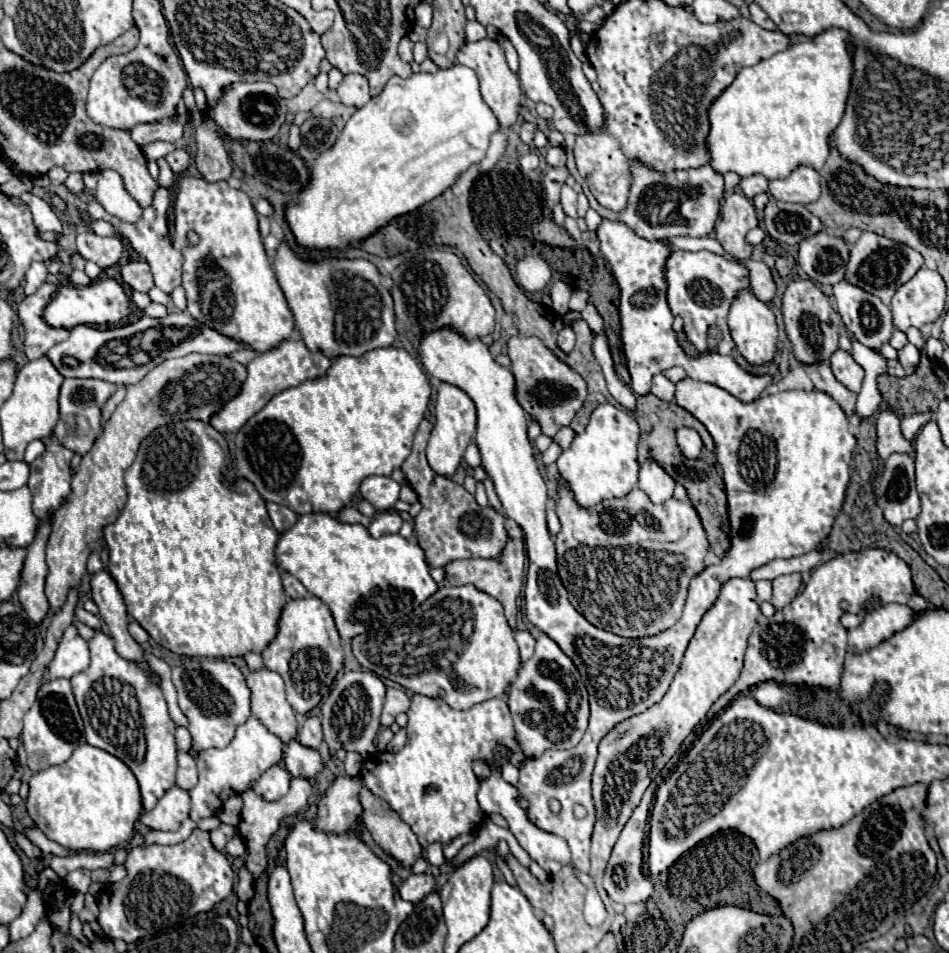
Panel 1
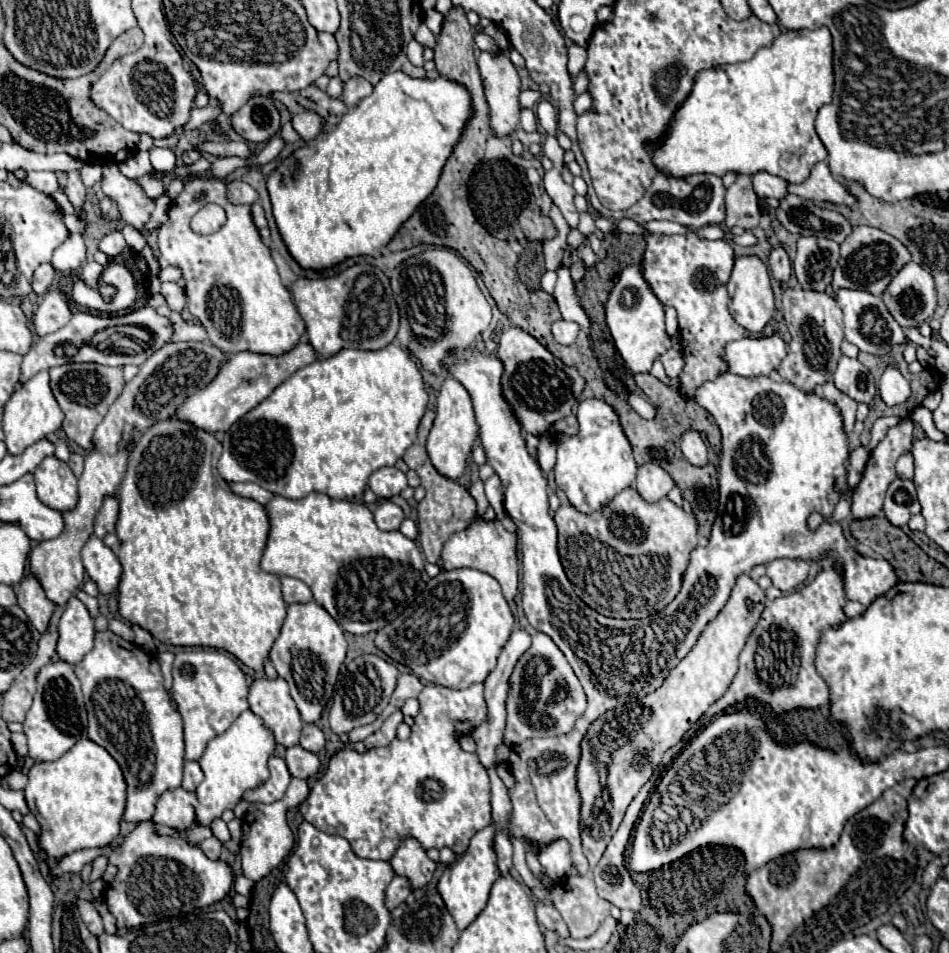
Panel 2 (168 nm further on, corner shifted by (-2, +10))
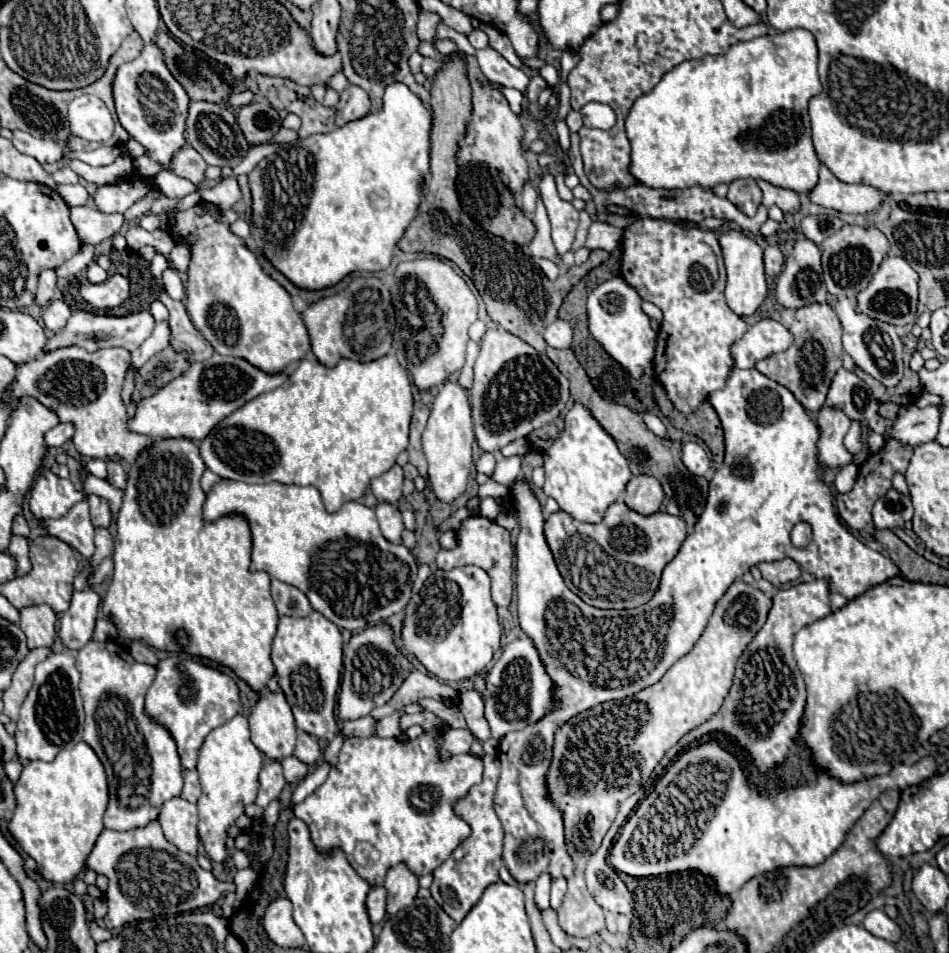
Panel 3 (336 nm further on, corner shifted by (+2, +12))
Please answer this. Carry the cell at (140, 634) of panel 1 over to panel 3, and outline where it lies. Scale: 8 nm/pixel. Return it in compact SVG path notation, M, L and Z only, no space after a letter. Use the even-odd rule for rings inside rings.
M138 640L130 644L130 654L132 654L134 660L138 660L138 662L146 662L146 664L152 664L152 666L158 664L158 658L154 656L154 652L152 652L146 644L142 644L142 642L138 642Z

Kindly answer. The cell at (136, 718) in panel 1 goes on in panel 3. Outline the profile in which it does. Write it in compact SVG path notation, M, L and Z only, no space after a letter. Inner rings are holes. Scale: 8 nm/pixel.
M90 640L80 652L78 652L78 672L82 674L80 680L80 694L84 700L86 710L86 722L84 722L84 742L92 746L92 750L98 754L100 762L106 768L108 784L110 784L110 802L104 814L104 826L110 830L132 830L138 826L146 826L148 822L158 818L160 806L180 796L182 792L182 764L176 752L176 742L170 738L170 732L166 726L158 726L154 718L146 718L146 690L150 688L150 682L154 682L154 666L134 662L130 658L128 648L124 644L118 644L116 640L96 642Z

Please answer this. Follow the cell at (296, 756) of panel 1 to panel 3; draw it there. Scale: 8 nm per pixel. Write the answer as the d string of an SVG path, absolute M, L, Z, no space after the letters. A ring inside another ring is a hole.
M288 756L288 758L284 758L280 764L282 764L282 768L284 768L284 778L286 778L288 784L300 782L300 780L310 772L310 766L304 764L304 762L300 762L296 756Z

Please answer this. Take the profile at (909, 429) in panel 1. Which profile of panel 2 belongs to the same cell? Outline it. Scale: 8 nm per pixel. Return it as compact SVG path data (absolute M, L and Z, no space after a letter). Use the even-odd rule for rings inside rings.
M906 420L904 424L898 424L898 426L890 428L888 436L872 450L870 460L866 462L864 476L862 476L860 484L854 488L854 496L852 496L852 518L854 520L866 520L866 518L874 518L874 516L880 516L882 514L884 494L886 494L890 482L896 478L894 464L896 464L896 460L898 460L900 454L912 452L912 430L914 430L912 420Z

